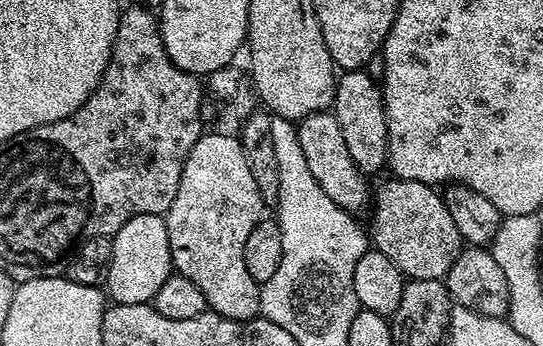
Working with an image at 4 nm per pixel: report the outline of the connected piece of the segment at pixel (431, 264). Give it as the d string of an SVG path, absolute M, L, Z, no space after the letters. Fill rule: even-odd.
M390 178L379 192L377 190L372 200L373 247L379 252L388 254L388 258L396 262L403 277L412 280L424 278L442 280L464 247L460 230L456 230L456 222L452 222L452 214L445 199L434 192L437 191L428 184Z

